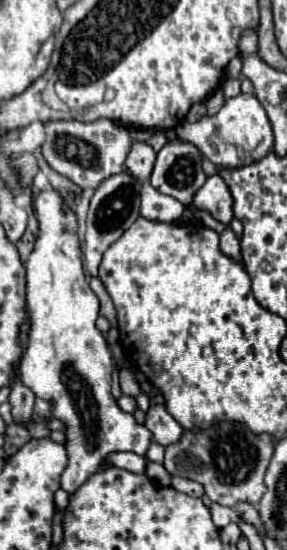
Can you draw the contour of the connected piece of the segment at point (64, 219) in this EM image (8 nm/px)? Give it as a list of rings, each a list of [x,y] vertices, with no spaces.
[[[38,191],[34,195],[34,215],[38,219],[38,233],[34,237],[34,249],[30,251],[28,255],[28,261],[26,261],[26,313],[28,313],[28,341],[26,341],[26,349],[24,349],[24,355],[22,355],[22,361],[20,361],[20,377],[22,377],[22,383],[34,391],[36,397],[40,399],[46,399],[50,405],[52,405],[52,415],[56,419],[60,419],[62,423],[66,423],[66,437],[68,437],[68,443],[66,443],[66,451],[68,451],[68,465],[62,473],[62,489],[68,493],[68,495],[74,495],[74,491],[94,473],[94,471],[100,471],[104,461],[106,461],[106,455],[110,451],[132,451],[132,453],[138,453],[138,455],[144,455],[150,447],[150,431],[146,431],[144,425],[138,425],[134,415],[128,415],[124,411],[120,411],[120,407],[116,405],[112,393],[110,393],[110,385],[112,385],[112,353],[106,345],[106,339],[104,335],[96,329],[96,319],[100,315],[100,301],[98,297],[92,293],[90,285],[88,285],[88,277],[84,275],[84,267],[82,267],[82,251],[80,251],[80,237],[78,237],[78,215],[74,209],[70,209],[64,201],[64,197],[58,193],[58,191]]]

